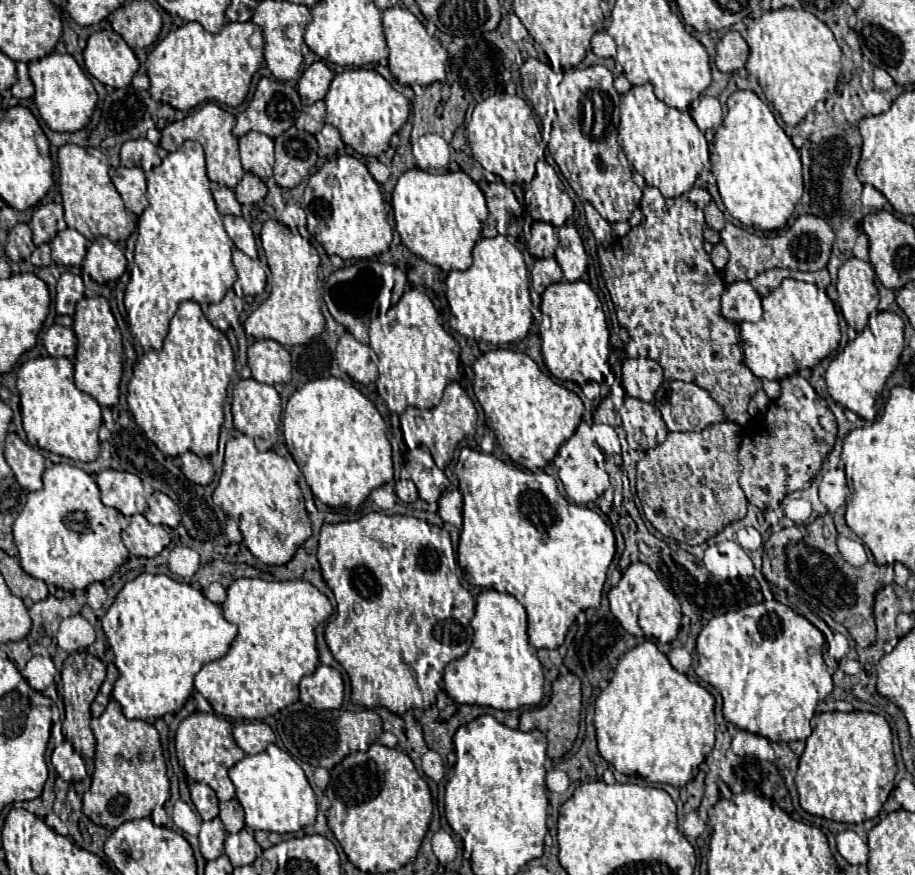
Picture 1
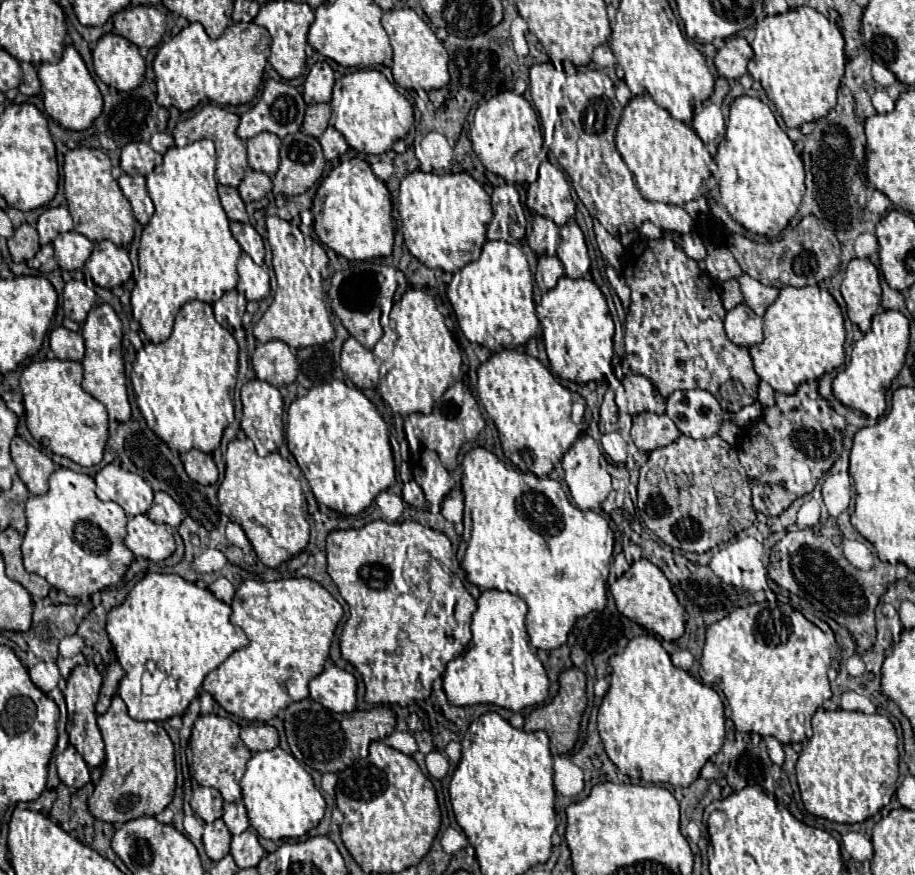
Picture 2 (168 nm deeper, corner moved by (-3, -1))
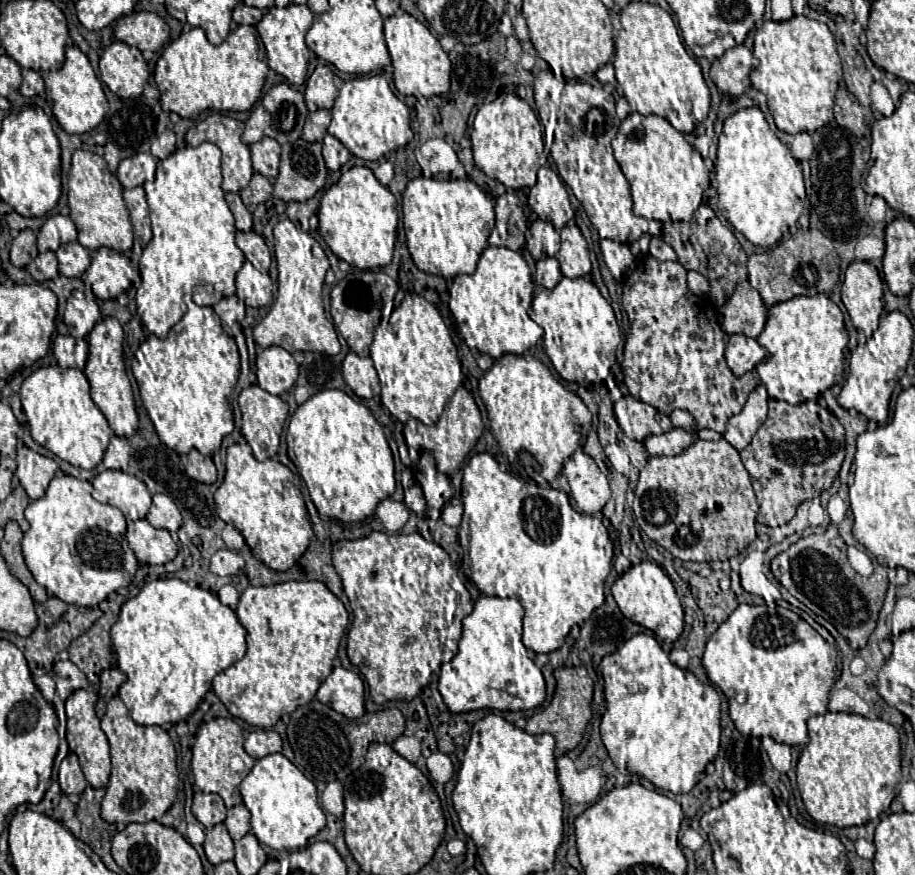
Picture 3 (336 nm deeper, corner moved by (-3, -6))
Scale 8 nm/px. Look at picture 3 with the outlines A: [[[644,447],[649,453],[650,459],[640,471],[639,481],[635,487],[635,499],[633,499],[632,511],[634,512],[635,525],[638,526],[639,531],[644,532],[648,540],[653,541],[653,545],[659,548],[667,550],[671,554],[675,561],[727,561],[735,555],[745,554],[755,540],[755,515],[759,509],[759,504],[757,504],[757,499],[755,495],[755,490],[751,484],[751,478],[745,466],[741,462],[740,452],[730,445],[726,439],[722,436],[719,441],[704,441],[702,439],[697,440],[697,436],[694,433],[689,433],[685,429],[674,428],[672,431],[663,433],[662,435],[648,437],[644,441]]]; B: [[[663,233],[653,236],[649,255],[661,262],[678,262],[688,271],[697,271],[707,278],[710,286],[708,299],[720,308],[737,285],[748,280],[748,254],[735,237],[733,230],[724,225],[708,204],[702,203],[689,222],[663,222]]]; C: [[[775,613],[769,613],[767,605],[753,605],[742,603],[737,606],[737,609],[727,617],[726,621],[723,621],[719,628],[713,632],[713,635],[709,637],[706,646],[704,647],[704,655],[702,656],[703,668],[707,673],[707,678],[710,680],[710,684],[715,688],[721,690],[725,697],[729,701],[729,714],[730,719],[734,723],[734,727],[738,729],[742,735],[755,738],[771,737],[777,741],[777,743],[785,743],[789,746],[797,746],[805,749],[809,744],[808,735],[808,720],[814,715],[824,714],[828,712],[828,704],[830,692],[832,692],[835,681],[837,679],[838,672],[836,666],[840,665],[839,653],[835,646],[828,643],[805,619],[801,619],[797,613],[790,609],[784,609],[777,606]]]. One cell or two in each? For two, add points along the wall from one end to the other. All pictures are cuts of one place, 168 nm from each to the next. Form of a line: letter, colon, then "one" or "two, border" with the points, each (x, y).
A: two, border (698, 440), (695, 440), (679, 454), (650, 456)
B: two, border (660, 235), (674, 250), (677, 261)
C: one

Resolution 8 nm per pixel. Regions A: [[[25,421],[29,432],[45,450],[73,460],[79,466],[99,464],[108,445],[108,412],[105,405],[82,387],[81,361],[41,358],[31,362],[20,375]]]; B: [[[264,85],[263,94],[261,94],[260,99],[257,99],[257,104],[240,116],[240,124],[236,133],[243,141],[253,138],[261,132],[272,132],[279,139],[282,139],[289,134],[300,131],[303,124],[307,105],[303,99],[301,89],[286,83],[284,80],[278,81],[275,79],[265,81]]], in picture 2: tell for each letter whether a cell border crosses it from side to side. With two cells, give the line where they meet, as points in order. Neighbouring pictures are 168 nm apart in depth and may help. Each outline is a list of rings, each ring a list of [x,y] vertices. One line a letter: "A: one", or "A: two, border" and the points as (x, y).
A: one
B: one

